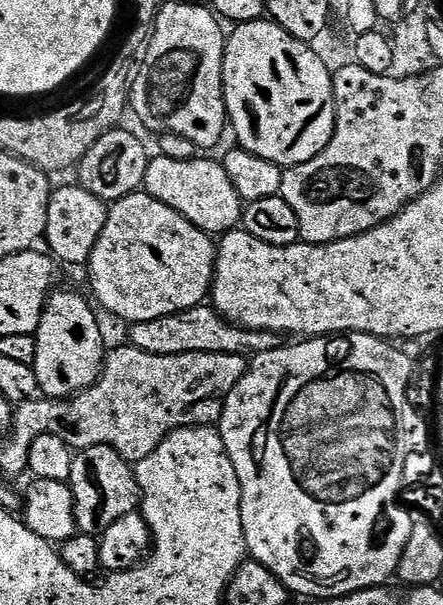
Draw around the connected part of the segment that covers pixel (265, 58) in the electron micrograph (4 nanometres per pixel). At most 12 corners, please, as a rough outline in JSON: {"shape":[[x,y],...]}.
{"shape":[[270,18],[226,37],[238,147],[286,170],[335,133],[335,81]]}

